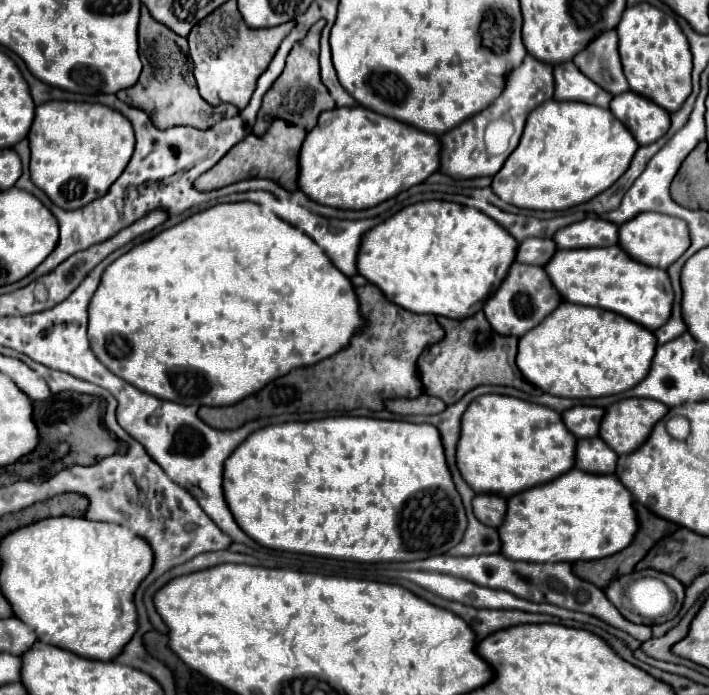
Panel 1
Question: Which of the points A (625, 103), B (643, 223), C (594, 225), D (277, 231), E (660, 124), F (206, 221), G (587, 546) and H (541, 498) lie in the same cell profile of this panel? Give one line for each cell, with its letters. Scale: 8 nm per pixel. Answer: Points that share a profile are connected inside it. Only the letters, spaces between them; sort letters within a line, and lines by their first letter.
A E
B
C
D F
G H

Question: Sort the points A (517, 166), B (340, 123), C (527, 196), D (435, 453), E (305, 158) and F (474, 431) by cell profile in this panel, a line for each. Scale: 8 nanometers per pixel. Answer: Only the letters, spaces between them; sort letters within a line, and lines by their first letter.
A C
B E
D
F

